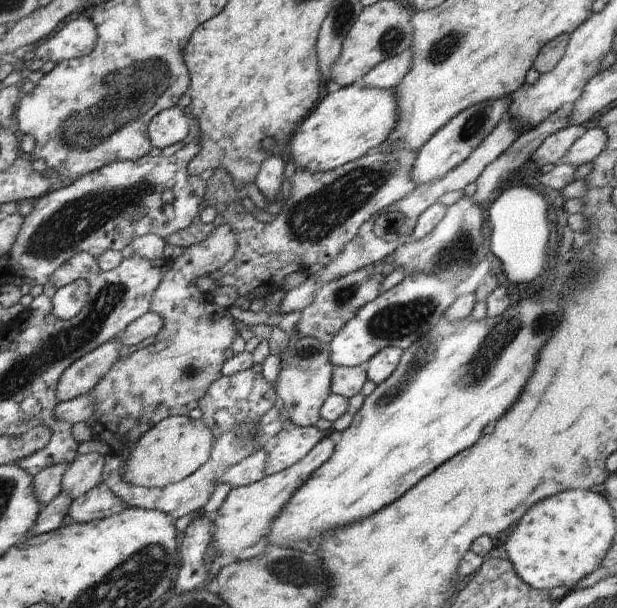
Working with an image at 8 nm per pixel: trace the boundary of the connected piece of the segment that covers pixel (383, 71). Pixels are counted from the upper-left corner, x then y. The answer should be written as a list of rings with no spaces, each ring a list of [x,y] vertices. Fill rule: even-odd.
[[[414,48],[407,49],[406,52],[395,55],[383,61],[378,67],[375,67],[362,80],[366,85],[375,88],[396,88],[402,83],[402,80],[410,73],[414,63]]]

